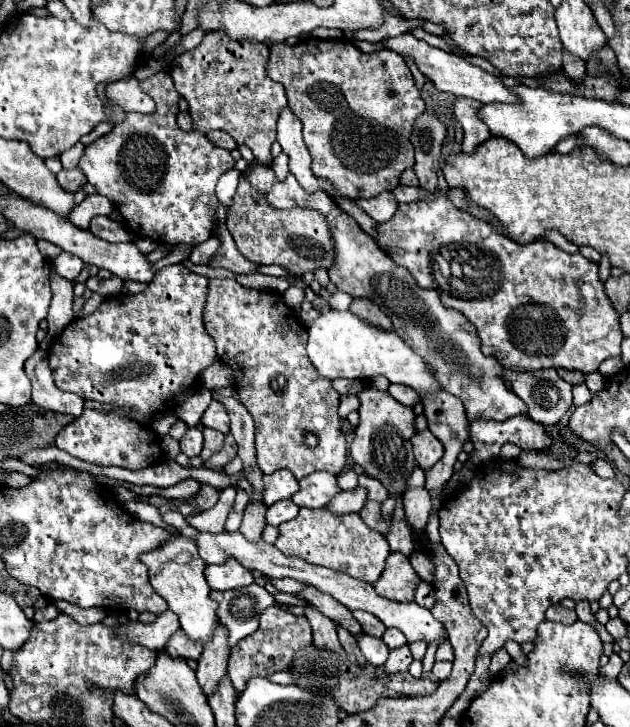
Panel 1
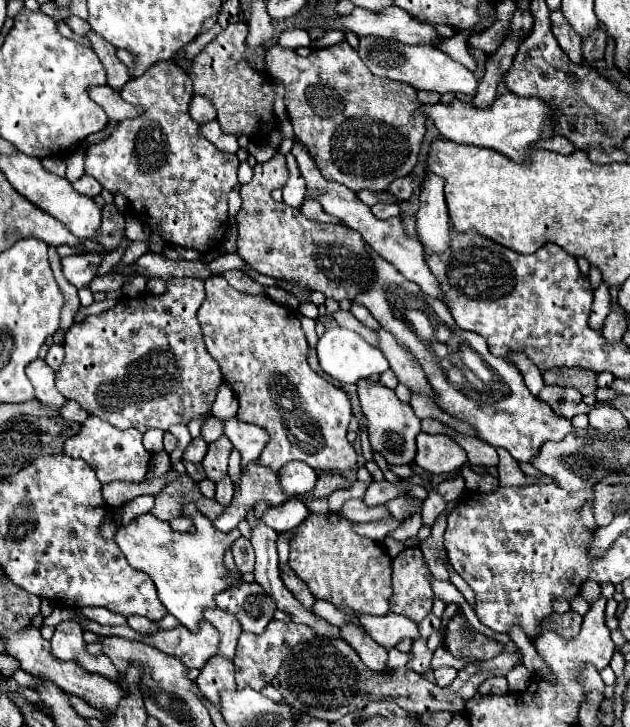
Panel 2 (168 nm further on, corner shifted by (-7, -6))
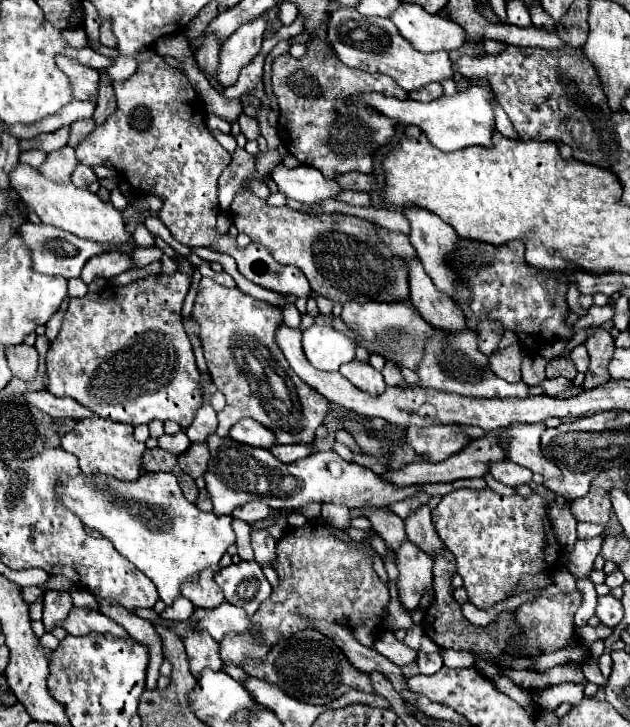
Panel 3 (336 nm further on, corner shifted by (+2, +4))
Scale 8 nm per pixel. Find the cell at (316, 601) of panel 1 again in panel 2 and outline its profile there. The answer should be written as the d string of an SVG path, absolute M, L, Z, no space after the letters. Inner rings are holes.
M347 624L341 628L341 636L355 648L367 668L375 672L389 672L387 668L387 650L379 646L365 630L355 624Z

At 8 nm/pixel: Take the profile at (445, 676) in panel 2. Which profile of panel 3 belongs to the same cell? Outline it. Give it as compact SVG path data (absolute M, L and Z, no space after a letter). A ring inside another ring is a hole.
M418 652L416 664L420 668L420 674L428 674L428 676L436 674L444 666L440 654L424 654L424 652Z

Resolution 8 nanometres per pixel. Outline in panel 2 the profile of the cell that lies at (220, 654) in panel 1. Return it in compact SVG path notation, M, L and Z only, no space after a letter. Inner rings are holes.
M213 608L213 610L205 610L203 618L207 622L211 622L219 634L221 634L221 644L219 644L219 656L225 658L233 658L235 656L235 646L237 646L237 638L241 634L241 626L237 622L237 618L233 618L233 614L221 610L221 608Z

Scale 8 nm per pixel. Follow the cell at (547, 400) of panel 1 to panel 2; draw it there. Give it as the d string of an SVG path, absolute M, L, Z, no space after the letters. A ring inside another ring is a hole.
M545 386L539 392L539 400L547 402L555 414L573 418L577 414L589 414L589 406L583 404L581 392L575 388L561 388L561 386Z

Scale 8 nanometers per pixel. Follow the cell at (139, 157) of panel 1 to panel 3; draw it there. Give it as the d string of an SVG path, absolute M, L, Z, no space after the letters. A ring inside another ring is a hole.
M154 54L148 62L142 62L138 70L124 82L114 84L118 108L108 120L94 128L78 146L76 146L76 158L80 164L86 166L112 166L120 176L126 178L126 182L132 186L138 194L154 194L162 198L162 208L158 212L158 218L166 224L166 228L172 232L172 236L186 244L186 246L214 246L218 252L234 256L238 270L242 276L252 280L254 284L260 284L262 288L274 290L278 294L294 294L294 296L308 296L310 284L306 276L296 266L282 266L276 260L272 260L270 252L260 246L252 244L252 248L238 248L236 240L230 236L220 236L216 232L216 216L220 212L218 206L218 178L222 170L230 164L230 154L220 146L220 142L204 128L204 106L198 102L198 94L190 86L188 78L182 70L172 68L164 62L160 54Z

